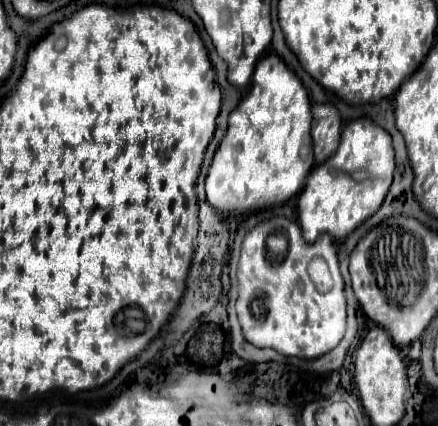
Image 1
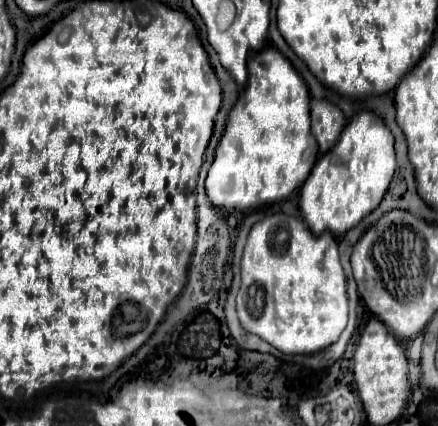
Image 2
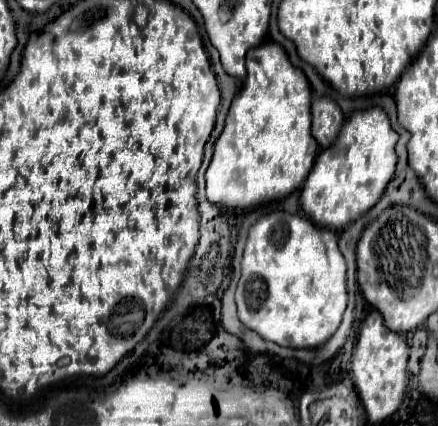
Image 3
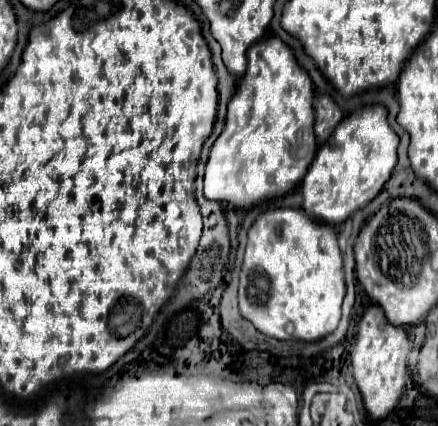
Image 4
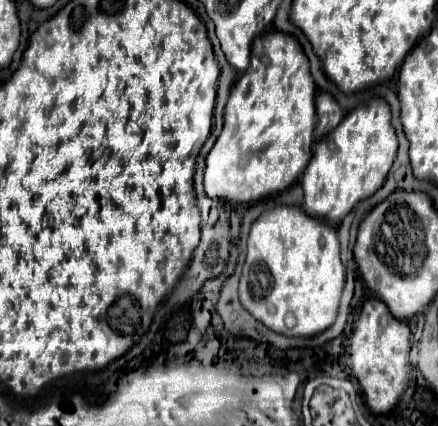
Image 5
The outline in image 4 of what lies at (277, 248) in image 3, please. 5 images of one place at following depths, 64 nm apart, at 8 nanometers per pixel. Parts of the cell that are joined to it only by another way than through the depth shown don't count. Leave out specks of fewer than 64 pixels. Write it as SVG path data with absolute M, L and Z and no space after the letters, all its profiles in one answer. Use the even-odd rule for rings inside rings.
M276 208L260 214L248 232L248 246L240 270L238 308L242 318L250 320L256 330L276 340L316 342L336 330L346 296L342 254L338 248L336 230L328 224L308 218L302 210Z

